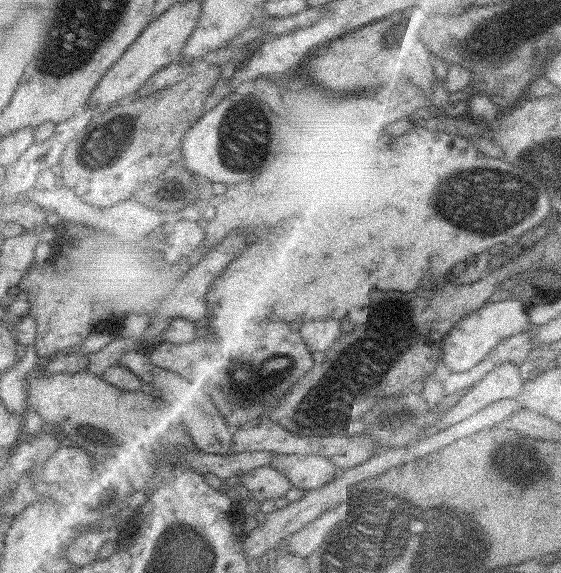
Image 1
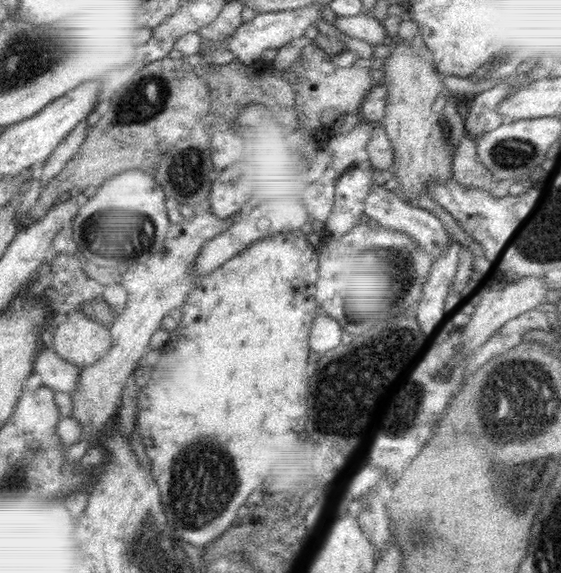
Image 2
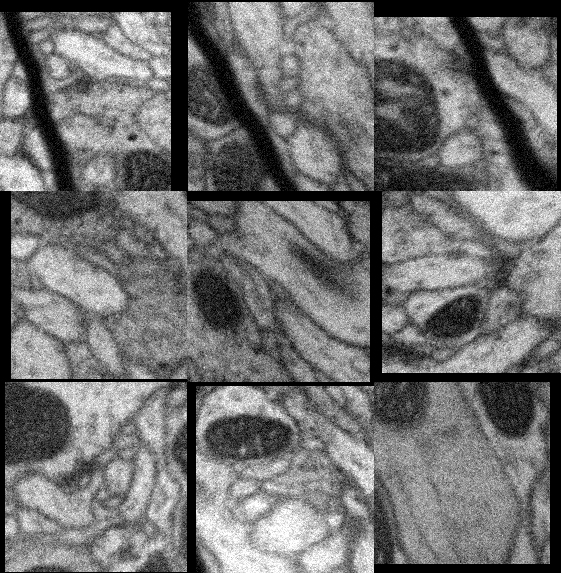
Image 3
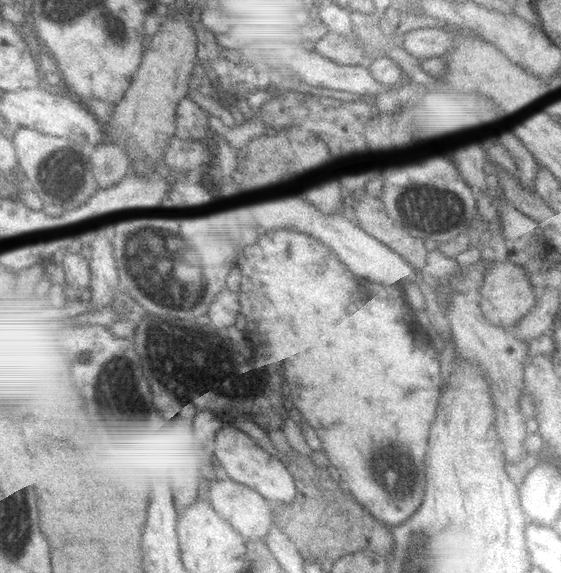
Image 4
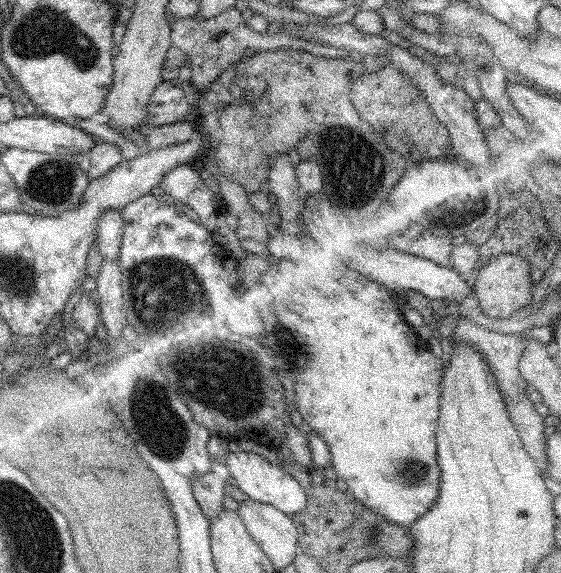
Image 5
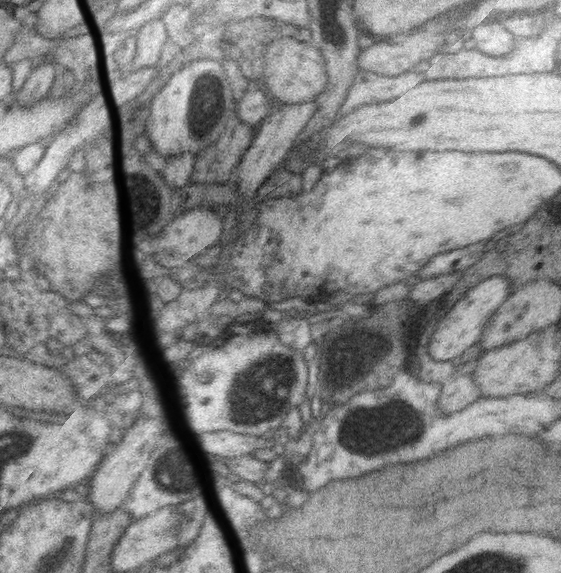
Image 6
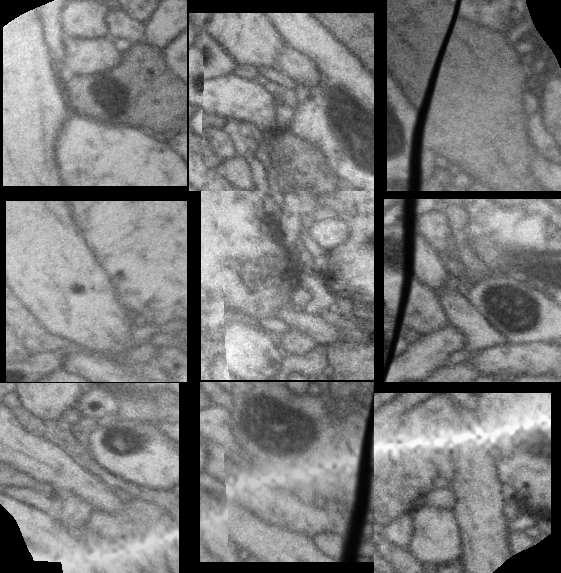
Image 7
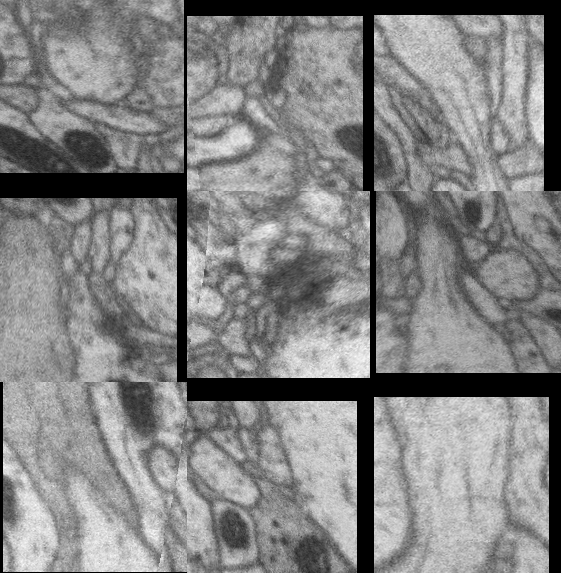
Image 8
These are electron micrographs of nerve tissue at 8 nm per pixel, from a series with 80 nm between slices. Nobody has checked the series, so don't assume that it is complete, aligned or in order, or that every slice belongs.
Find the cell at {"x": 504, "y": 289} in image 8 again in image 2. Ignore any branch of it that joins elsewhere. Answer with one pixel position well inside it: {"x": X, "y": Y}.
{"x": 78, "y": 341}

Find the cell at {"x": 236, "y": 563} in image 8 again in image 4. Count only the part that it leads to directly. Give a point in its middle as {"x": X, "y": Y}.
{"x": 249, "y": 515}

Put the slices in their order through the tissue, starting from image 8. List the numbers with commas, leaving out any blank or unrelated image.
8, 7, 6, 5, 4, 3, 2, 1

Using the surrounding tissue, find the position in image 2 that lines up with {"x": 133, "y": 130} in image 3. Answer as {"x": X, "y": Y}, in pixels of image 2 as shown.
{"x": 205, "y": 116}

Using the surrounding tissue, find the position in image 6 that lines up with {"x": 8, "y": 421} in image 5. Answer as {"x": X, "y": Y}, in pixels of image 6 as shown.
{"x": 353, "y": 572}

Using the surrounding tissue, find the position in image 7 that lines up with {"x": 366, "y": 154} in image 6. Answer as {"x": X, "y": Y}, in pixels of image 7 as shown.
{"x": 119, "y": 302}

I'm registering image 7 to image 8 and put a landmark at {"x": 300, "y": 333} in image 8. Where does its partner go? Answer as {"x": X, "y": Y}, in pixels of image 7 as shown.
{"x": 237, "y": 235}

